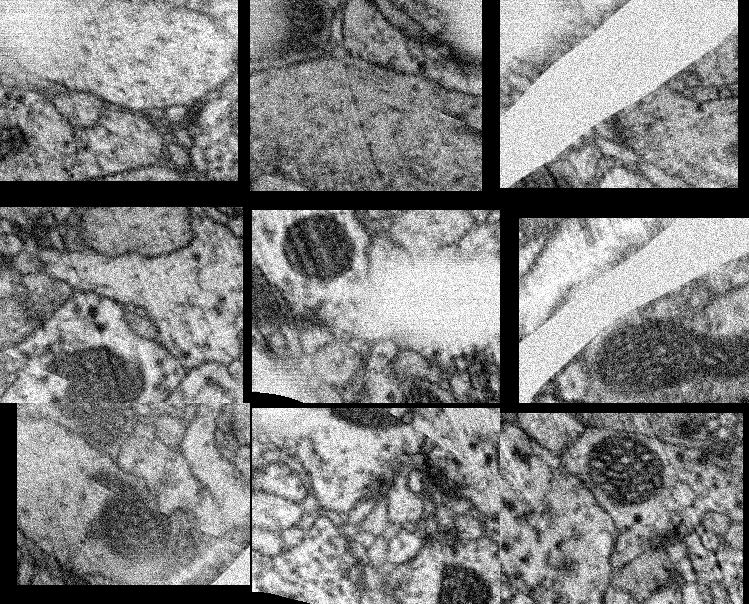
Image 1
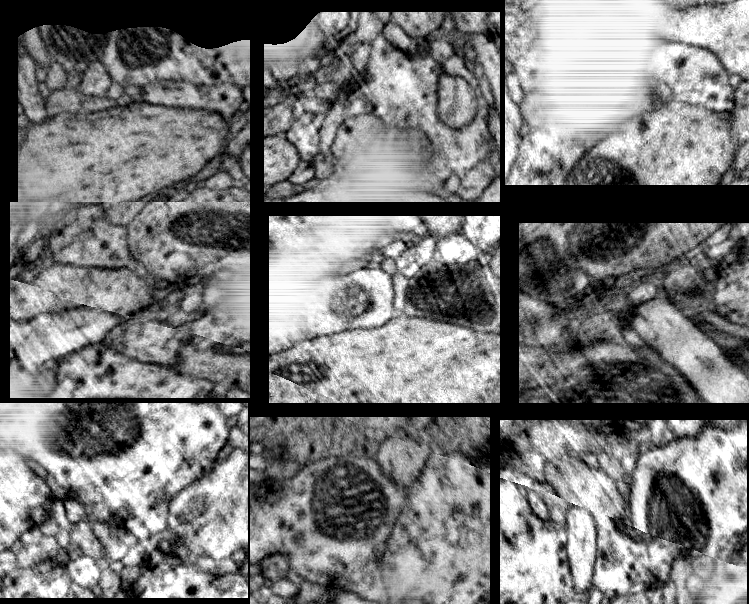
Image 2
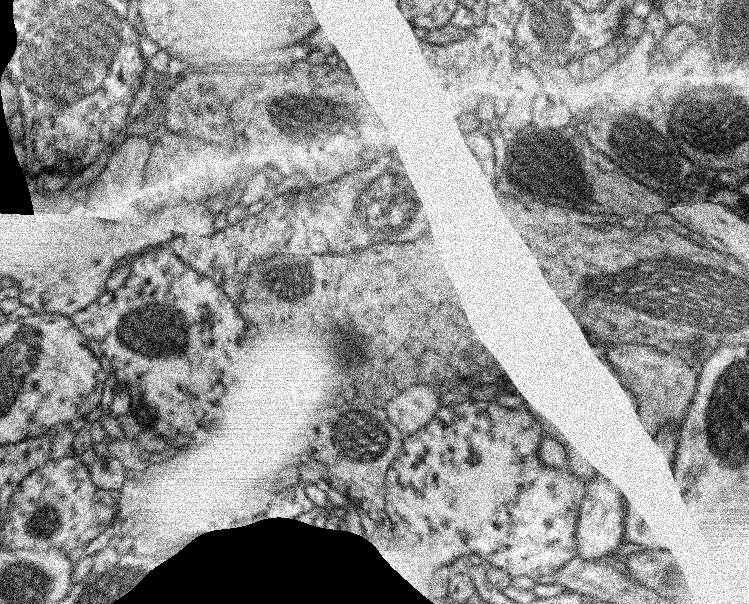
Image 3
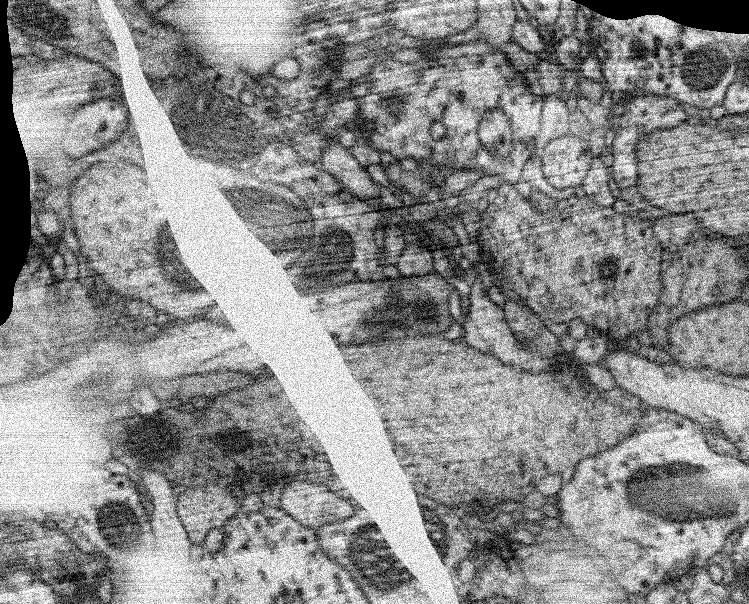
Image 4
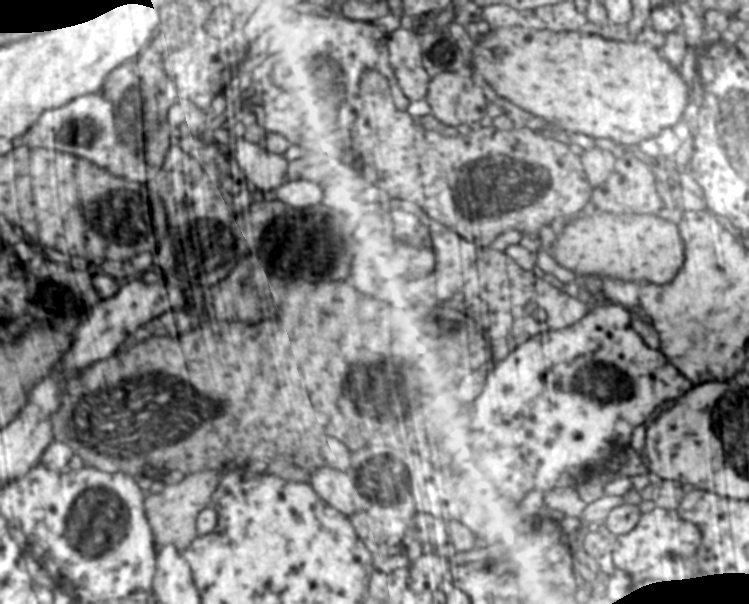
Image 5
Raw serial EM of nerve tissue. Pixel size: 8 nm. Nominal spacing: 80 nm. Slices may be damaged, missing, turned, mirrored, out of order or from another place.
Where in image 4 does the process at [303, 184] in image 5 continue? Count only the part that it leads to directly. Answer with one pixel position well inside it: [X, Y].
[414, 260]

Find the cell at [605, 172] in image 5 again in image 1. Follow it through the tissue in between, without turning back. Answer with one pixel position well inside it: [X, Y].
[79, 109]

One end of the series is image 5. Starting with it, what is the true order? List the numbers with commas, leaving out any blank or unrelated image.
5, 3, 2, 1, 4

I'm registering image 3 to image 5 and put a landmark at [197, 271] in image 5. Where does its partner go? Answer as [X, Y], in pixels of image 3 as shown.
[653, 171]

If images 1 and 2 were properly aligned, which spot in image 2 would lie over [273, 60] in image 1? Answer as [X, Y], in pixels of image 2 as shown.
[487, 324]

